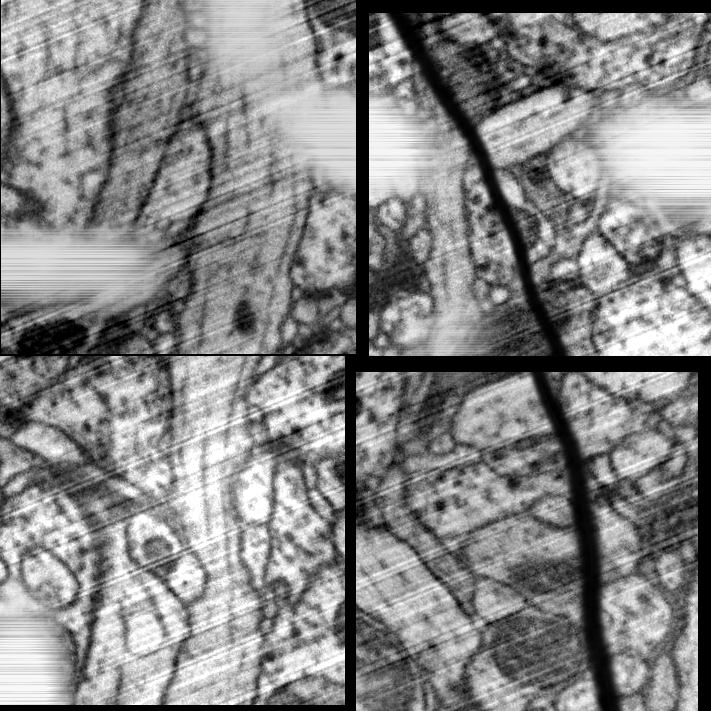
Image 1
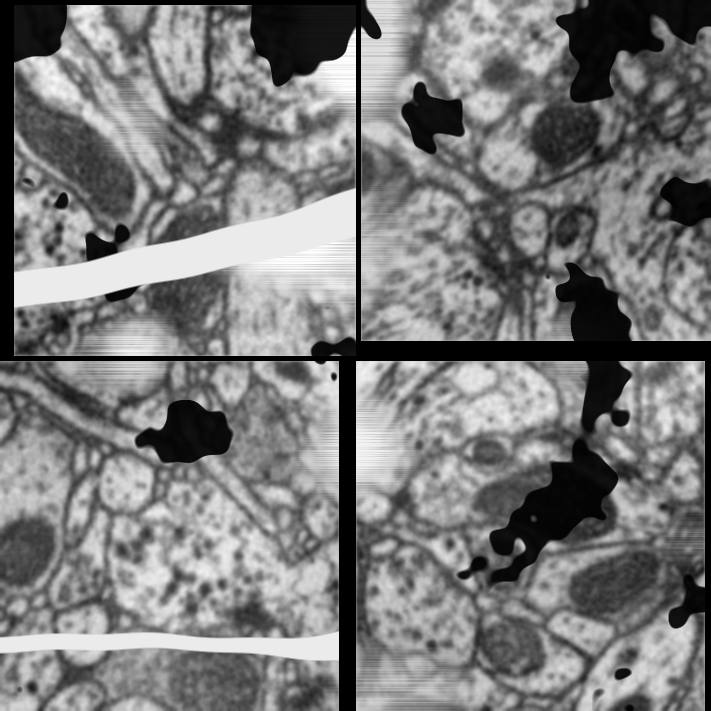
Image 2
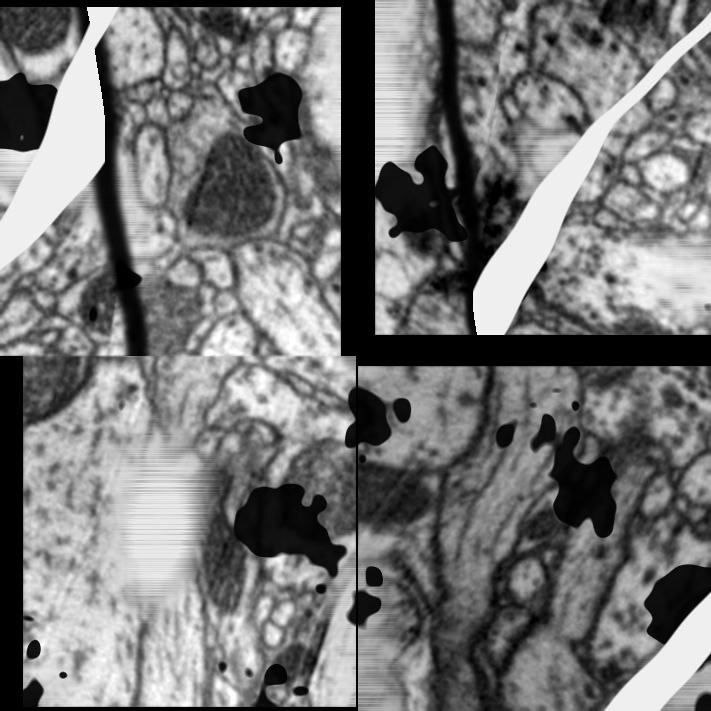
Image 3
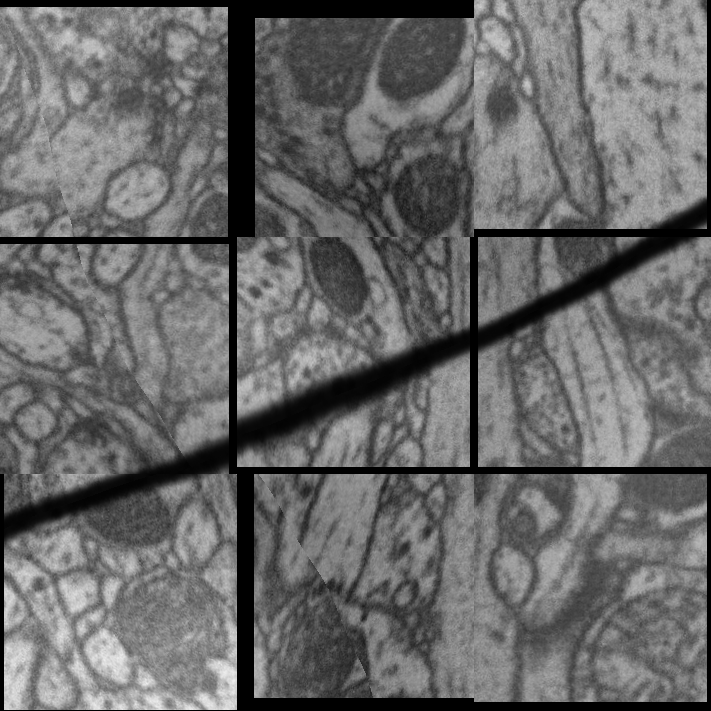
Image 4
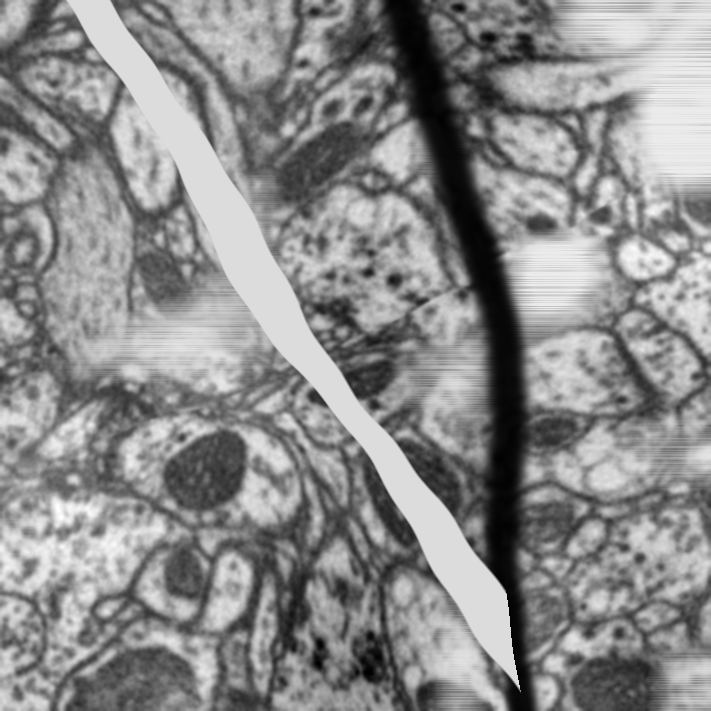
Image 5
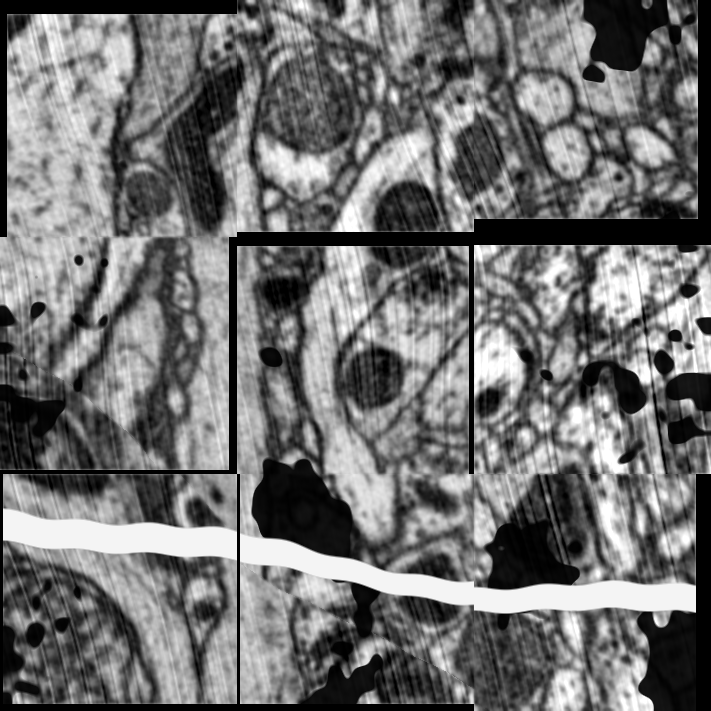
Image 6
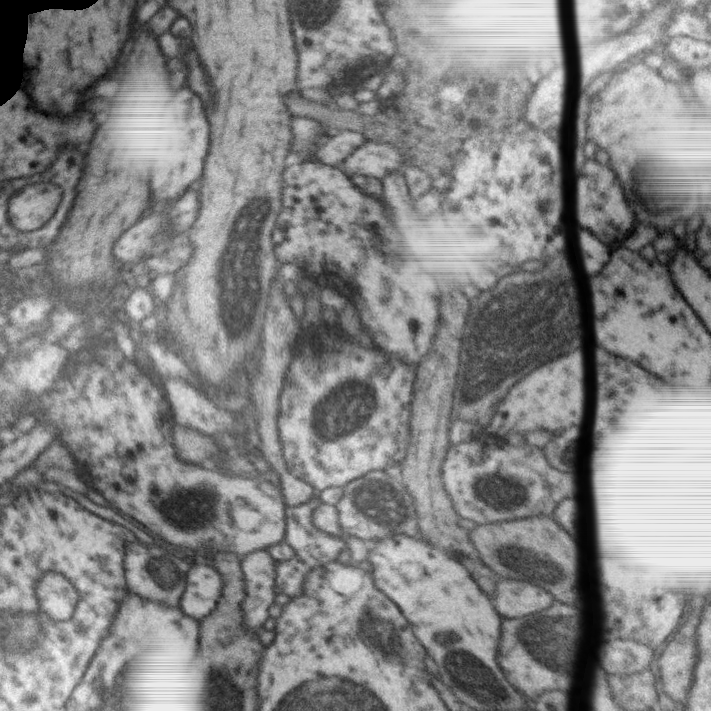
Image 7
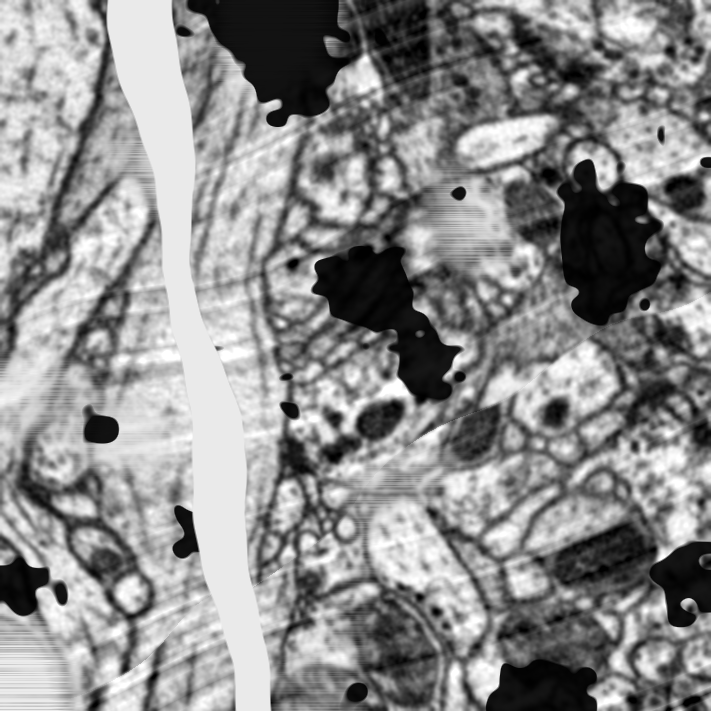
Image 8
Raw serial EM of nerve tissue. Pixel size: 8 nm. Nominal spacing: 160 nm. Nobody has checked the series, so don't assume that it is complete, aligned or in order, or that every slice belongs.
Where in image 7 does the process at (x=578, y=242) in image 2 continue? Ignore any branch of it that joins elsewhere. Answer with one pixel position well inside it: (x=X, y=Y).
(x=157, y=576)

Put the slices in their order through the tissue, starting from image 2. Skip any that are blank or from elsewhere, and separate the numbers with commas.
2, 5, 7, 1, 8, 4, 6, 3

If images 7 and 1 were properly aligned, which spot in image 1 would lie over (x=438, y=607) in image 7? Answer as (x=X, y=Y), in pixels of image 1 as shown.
(x=416, y=629)

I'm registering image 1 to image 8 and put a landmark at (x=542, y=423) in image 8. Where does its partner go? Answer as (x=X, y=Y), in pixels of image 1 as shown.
(x=485, y=441)

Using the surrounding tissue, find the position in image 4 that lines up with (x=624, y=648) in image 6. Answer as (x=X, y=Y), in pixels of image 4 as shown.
(x=35, y=590)

